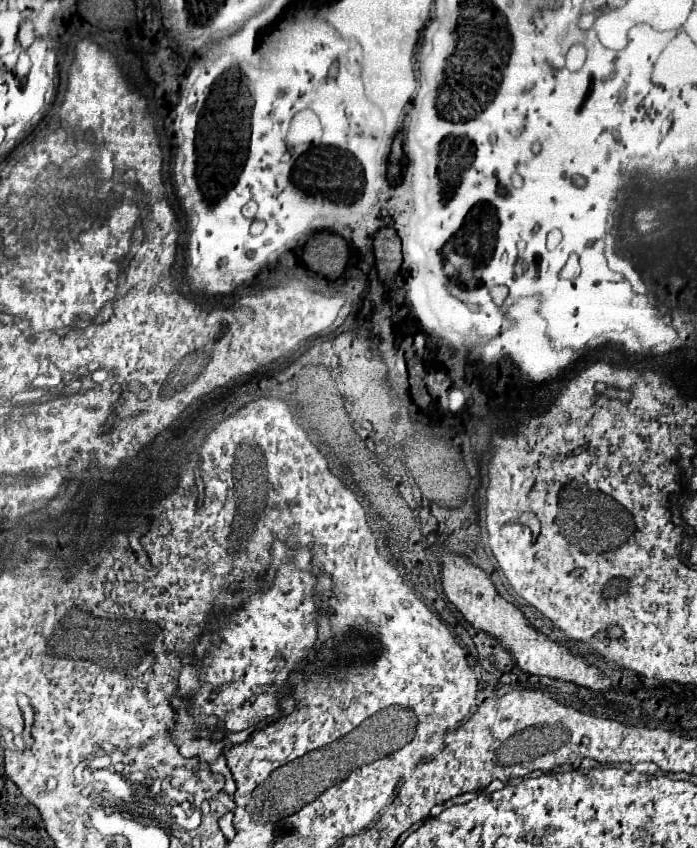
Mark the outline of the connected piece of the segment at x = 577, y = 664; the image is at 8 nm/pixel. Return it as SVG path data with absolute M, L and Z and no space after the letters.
M445 554L441 558L441 562L443 562L443 570L441 570L443 590L445 590L447 598L457 606L457 610L461 610L461 614L465 616L465 620L469 624L473 624L475 628L489 632L497 640L501 640L501 644L515 656L521 670L525 670L529 674L571 680L571 682L577 682L577 684L593 688L593 690L611 688L611 682L605 676L601 676L593 666L587 666L581 658L571 656L565 648L557 646L547 636L535 632L531 628L531 624L525 620L525 616L521 614L521 610L517 610L513 604L509 604L507 600L503 600L499 596L493 582L481 568L473 566L467 558L461 558L457 554Z

